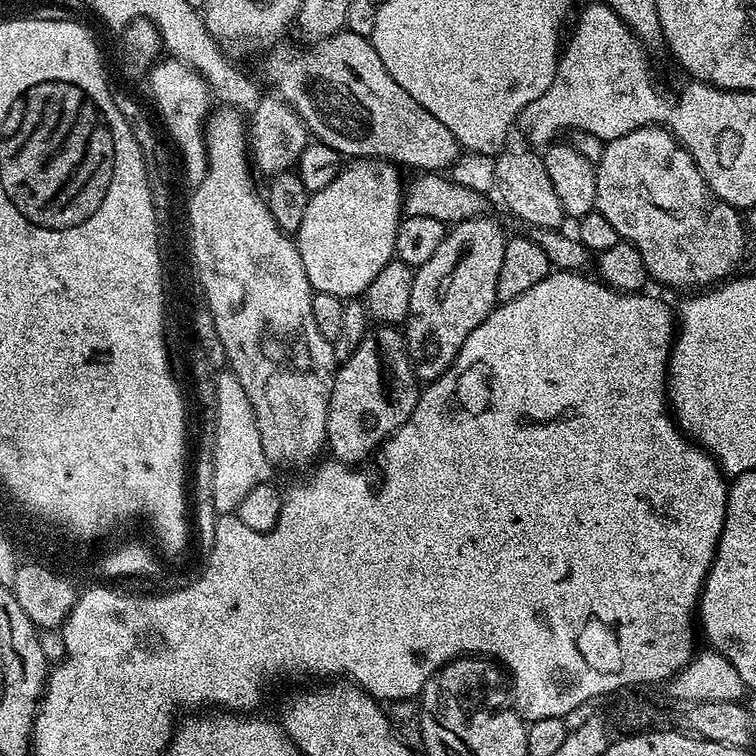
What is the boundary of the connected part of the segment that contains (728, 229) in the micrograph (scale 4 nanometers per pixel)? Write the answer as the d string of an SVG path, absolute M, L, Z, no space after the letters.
M660 125L640 127L638 130L622 135L621 138L612 139L605 143L602 159L596 165L595 204L595 211L608 219L610 226L617 230L620 238L634 245L638 252L642 254L644 268L647 269L649 277L653 281L656 279L666 286L674 288L694 288L698 286L697 288L704 288L723 281L733 273L731 271L741 260L746 250L746 234L748 232L739 211L714 194L714 190L711 190L705 176L698 170L697 163L694 162L694 158L687 148L677 140L672 132Z

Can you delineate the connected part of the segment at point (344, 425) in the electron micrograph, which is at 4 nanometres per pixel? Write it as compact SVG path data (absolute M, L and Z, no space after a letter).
M373 327L362 338L358 350L351 352L347 360L336 369L336 375L332 378L332 393L326 414L326 430L328 431L326 448L342 464L363 465L360 463L375 448L377 451L385 440L390 439L403 426L406 418L410 418L412 413L410 410L384 410L386 402L382 402L384 398L378 384L380 380L384 382L386 380L392 382L392 380L378 378L378 374L372 374L374 370L388 370L390 360L394 364L396 360L400 362L398 356L408 356L407 348L398 350L398 344L404 344L404 334L399 327Z

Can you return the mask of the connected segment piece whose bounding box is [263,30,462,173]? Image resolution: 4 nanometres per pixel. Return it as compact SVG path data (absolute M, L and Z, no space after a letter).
M341 30L327 40L315 41L309 52L295 52L292 48L284 47L277 47L263 57L263 83L272 84L271 91L295 110L309 133L319 143L340 153L341 157L382 160L405 169L416 168L412 170L421 173L443 173L460 159L462 144L457 133L449 125L438 122L430 110L418 106L418 102L414 102L414 98L410 98L410 94L406 94L406 90L402 90L394 78L390 78L390 70L382 66L382 58L378 58L378 50L374 50L369 37Z

